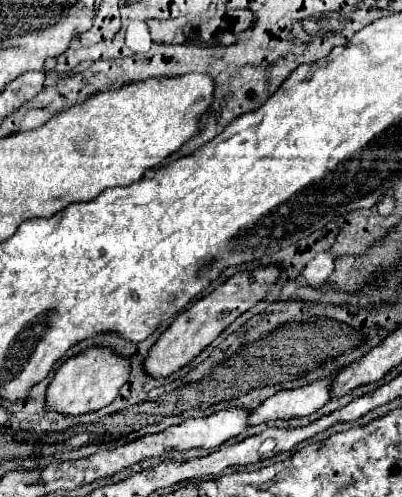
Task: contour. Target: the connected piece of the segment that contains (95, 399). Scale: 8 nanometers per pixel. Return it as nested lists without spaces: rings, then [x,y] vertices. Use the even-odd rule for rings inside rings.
[[[90,347],[88,351],[64,361],[62,367],[56,371],[46,391],[46,409],[66,417],[98,411],[116,399],[128,375],[130,375],[130,363],[124,357],[112,353],[110,349]]]

